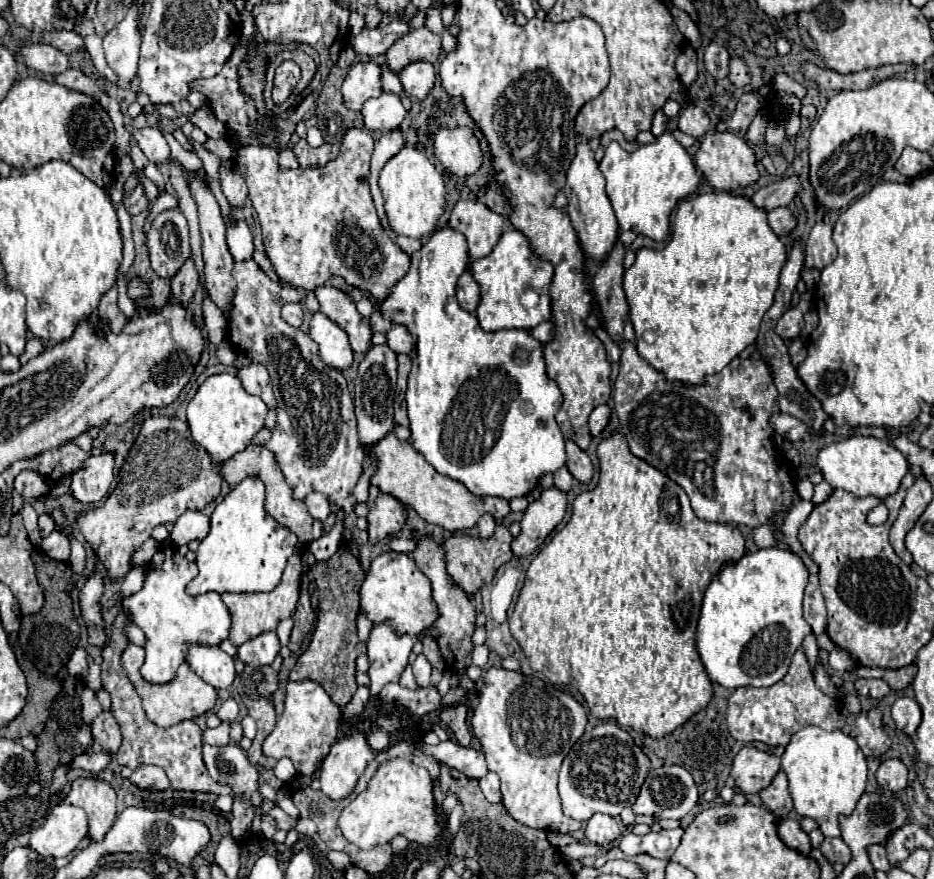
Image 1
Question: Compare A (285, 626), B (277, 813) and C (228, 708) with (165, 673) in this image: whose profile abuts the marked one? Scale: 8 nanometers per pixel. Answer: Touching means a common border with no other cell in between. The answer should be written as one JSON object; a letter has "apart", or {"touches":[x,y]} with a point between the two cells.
{"A":"apart","B":"apart","C":"apart"}

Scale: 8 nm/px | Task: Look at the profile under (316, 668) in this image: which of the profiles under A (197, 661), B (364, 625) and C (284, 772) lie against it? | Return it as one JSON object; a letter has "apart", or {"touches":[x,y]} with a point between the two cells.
{"A":"apart","B":{"touches":[357,630]},"C":"apart"}

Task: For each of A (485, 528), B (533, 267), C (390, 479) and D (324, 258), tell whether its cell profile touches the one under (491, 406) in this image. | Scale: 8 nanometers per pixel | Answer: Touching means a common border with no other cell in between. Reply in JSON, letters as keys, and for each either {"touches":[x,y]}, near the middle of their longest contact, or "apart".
{"A":"apart","B":{"touches":[496,330]},"C":{"touches":[453,478]},"D":{"touches":[398,281]}}

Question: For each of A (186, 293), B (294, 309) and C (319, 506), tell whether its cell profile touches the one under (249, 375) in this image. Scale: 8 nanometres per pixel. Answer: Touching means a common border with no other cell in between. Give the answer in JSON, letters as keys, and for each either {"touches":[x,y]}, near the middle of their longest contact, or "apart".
{"A":"apart","B":"apart","C":"apart"}

